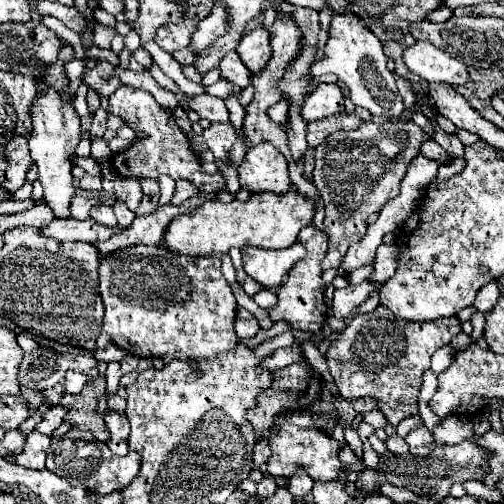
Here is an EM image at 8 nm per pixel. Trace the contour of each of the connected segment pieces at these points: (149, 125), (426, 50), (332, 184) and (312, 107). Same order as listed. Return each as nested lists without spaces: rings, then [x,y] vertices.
[[[120,86],[110,98],[110,114],[120,116],[124,120],[126,126],[130,126],[136,132],[136,140],[134,144],[124,150],[118,152],[110,158],[112,168],[122,176],[122,178],[150,178],[150,180],[158,180],[158,176],[166,174],[174,180],[188,180],[192,182],[200,192],[212,194],[216,190],[220,190],[224,186],[224,176],[220,176],[220,172],[216,174],[206,174],[202,170],[202,162],[200,158],[196,158],[196,154],[190,148],[190,140],[188,136],[178,128],[174,114],[170,110],[166,110],[164,106],[160,106],[152,94],[132,88],[132,86]]]
[[[416,42],[410,46],[404,52],[404,62],[410,72],[418,74],[426,82],[448,82],[454,86],[468,82],[466,64],[428,42]]]
[[[412,120],[408,122],[364,122],[356,130],[334,132],[316,148],[314,184],[326,208],[324,234],[328,236],[328,254],[322,270],[338,268],[350,244],[366,234],[366,218],[380,212],[384,204],[400,194],[400,180],[408,164],[420,154],[420,144],[428,136]]]
[[[320,84],[308,100],[304,100],[304,108],[300,108],[300,116],[304,120],[320,120],[338,114],[344,108],[344,94],[336,84]]]

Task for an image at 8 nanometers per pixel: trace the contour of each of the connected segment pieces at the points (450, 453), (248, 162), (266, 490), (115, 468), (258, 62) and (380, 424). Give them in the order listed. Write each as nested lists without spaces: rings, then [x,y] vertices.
[[[470,440],[458,446],[436,446],[428,456],[412,456],[410,452],[396,456],[392,452],[386,452],[384,456],[380,456],[380,462],[382,462],[380,472],[372,472],[372,470],[360,472],[356,488],[362,494],[354,496],[356,500],[362,502],[366,496],[376,494],[380,482],[390,482],[394,486],[406,486],[410,492],[414,492],[420,498],[426,498],[430,502],[440,502],[448,496],[448,490],[454,482],[484,480],[484,452],[480,452],[480,448],[476,448],[476,444],[472,444]]]
[[[270,142],[258,144],[244,156],[244,164],[238,168],[240,186],[250,192],[276,192],[290,190],[288,164],[278,148]]]
[[[266,476],[266,478],[262,478],[262,482],[258,484],[258,494],[260,496],[274,496],[274,492],[276,492],[276,478],[274,476]]]
[[[70,430],[62,436],[52,436],[52,444],[48,448],[46,468],[50,472],[54,472],[56,476],[66,478],[72,486],[82,484],[84,488],[88,488],[88,492],[96,492],[100,496],[106,496],[110,492],[126,488],[138,476],[140,454],[130,452],[128,456],[116,456],[108,450],[108,446],[104,442],[94,440],[88,432],[82,432],[82,436],[80,436],[80,430]]]
[[[266,28],[250,30],[240,40],[236,52],[238,52],[240,60],[244,62],[244,66],[248,66],[252,76],[256,76],[256,72],[260,72],[260,68],[264,68],[264,64],[268,64],[272,54],[270,32]]]
[[[376,410],[376,412],[366,412],[366,414],[362,416],[362,422],[370,424],[370,426],[374,426],[374,428],[386,428],[386,420],[384,420],[384,414],[380,414],[380,410]]]

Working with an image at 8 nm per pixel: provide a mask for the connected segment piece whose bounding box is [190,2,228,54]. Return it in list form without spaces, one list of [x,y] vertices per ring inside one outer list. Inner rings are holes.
[[[216,2],[210,16],[200,20],[196,32],[192,34],[192,40],[190,40],[192,52],[200,54],[216,38],[224,36],[224,32],[228,32],[228,8],[224,8],[224,2]]]

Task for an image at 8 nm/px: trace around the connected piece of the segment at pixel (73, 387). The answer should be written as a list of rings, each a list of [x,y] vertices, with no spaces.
[[[68,370],[66,372],[66,378],[64,378],[64,386],[66,386],[66,392],[68,394],[76,394],[82,390],[82,386],[86,384],[88,376],[82,374],[82,372],[76,372],[76,370]]]

